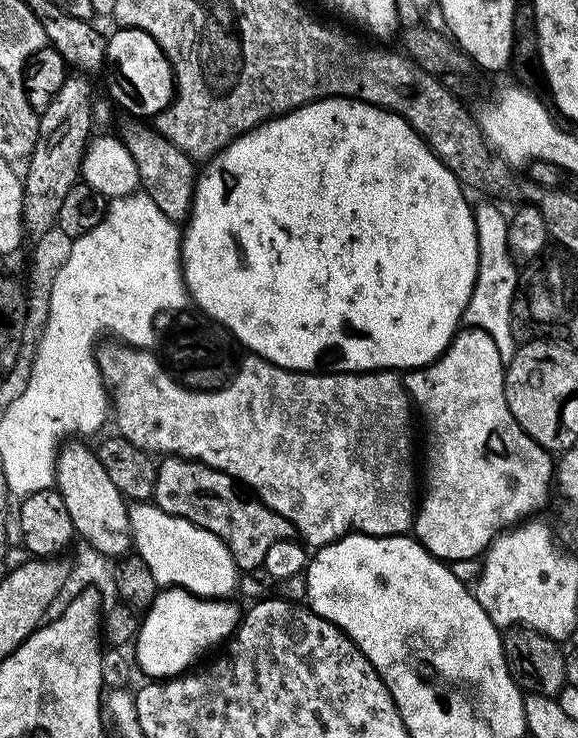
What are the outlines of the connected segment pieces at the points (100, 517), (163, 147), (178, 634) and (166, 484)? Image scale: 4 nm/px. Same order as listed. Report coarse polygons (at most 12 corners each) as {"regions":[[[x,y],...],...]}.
{"regions":[[[68,442],[54,487],[77,537],[102,554],[133,551],[129,501],[95,451]],[[155,127],[122,132],[143,191],[177,222],[187,221],[197,161]],[[156,593],[136,633],[135,667],[183,676],[242,615],[231,599]],[[185,456],[156,466],[152,500],[210,530],[256,570],[292,524],[222,470]]]}

